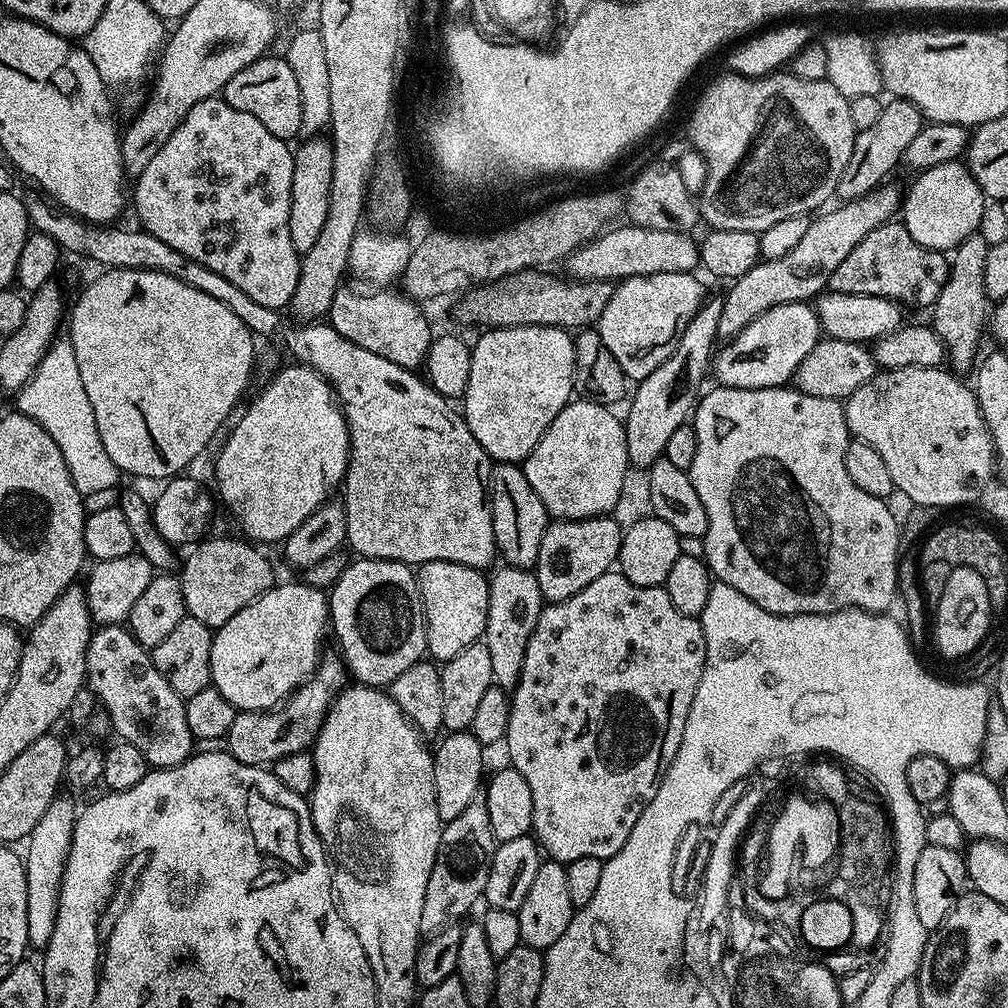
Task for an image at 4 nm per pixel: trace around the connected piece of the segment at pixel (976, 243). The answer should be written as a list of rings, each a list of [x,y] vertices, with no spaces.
[[[980,230],[973,232],[957,248],[951,249],[946,286],[942,286],[942,294],[938,294],[936,303],[930,308],[933,316],[930,327],[942,338],[946,356],[960,356],[960,360],[968,360],[971,353],[979,351],[980,335],[986,332],[986,317],[990,312],[985,281],[990,240],[982,233]]]

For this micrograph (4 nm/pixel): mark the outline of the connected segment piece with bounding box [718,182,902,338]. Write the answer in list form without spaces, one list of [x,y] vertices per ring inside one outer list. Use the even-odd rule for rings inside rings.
[[[885,182],[873,192],[866,193],[862,198],[841,203],[841,208],[833,212],[824,210],[809,223],[806,235],[789,250],[782,258],[773,260],[761,259],[753,268],[746,270],[739,278],[727,285],[728,293],[722,296],[722,318],[718,321],[718,337],[731,338],[737,336],[743,328],[750,326],[754,318],[766,314],[774,306],[782,306],[790,302],[803,304],[811,301],[828,288],[828,279],[842,258],[870,234],[878,226],[889,223],[892,216],[901,211],[902,188],[893,182]]]

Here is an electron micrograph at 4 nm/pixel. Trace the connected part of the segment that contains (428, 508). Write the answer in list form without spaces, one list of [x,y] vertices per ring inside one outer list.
[[[308,322],[304,324],[304,328],[304,336],[300,336],[300,348],[304,348],[304,352],[300,352],[300,356],[304,356],[303,367],[314,369],[323,380],[327,380],[332,385],[332,391],[335,392],[339,406],[344,411],[344,420],[348,423],[348,473],[344,475],[342,485],[342,499],[346,510],[347,547],[349,549],[352,547],[356,551],[355,555],[360,558],[397,560],[409,566],[426,564],[429,560],[445,560],[481,570],[491,569],[492,559],[495,561],[498,556],[490,503],[490,481],[494,461],[478,442],[478,438],[474,438],[463,415],[456,413],[455,416],[452,413],[453,405],[445,397],[439,396],[432,389],[431,384],[421,377],[420,381],[413,369],[398,366],[394,362],[389,362],[387,358],[381,358],[379,354],[370,354],[370,350],[342,338],[342,334],[338,334],[338,330],[334,330],[331,324]]]

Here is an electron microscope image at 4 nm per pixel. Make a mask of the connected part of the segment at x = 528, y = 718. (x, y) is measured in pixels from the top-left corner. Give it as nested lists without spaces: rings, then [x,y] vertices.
[[[619,570],[602,574],[602,578],[594,578],[594,582],[578,590],[578,594],[544,607],[538,618],[538,626],[534,626],[534,634],[530,634],[530,642],[526,646],[520,681],[510,692],[512,709],[506,745],[508,744],[508,756],[512,759],[509,760],[511,767],[516,768],[522,778],[526,778],[526,786],[530,786],[530,798],[534,798],[532,832],[541,849],[551,859],[558,860],[565,866],[574,862],[574,858],[598,858],[605,861],[618,854],[622,846],[626,846],[626,838],[630,838],[634,822],[638,822],[642,810],[650,806],[650,798],[658,794],[658,786],[670,762],[674,762],[674,754],[678,754],[678,746],[686,730],[686,718],[690,714],[705,662],[706,638],[699,619],[682,614],[682,610],[670,602],[667,587],[634,586],[634,582],[626,579]]]

